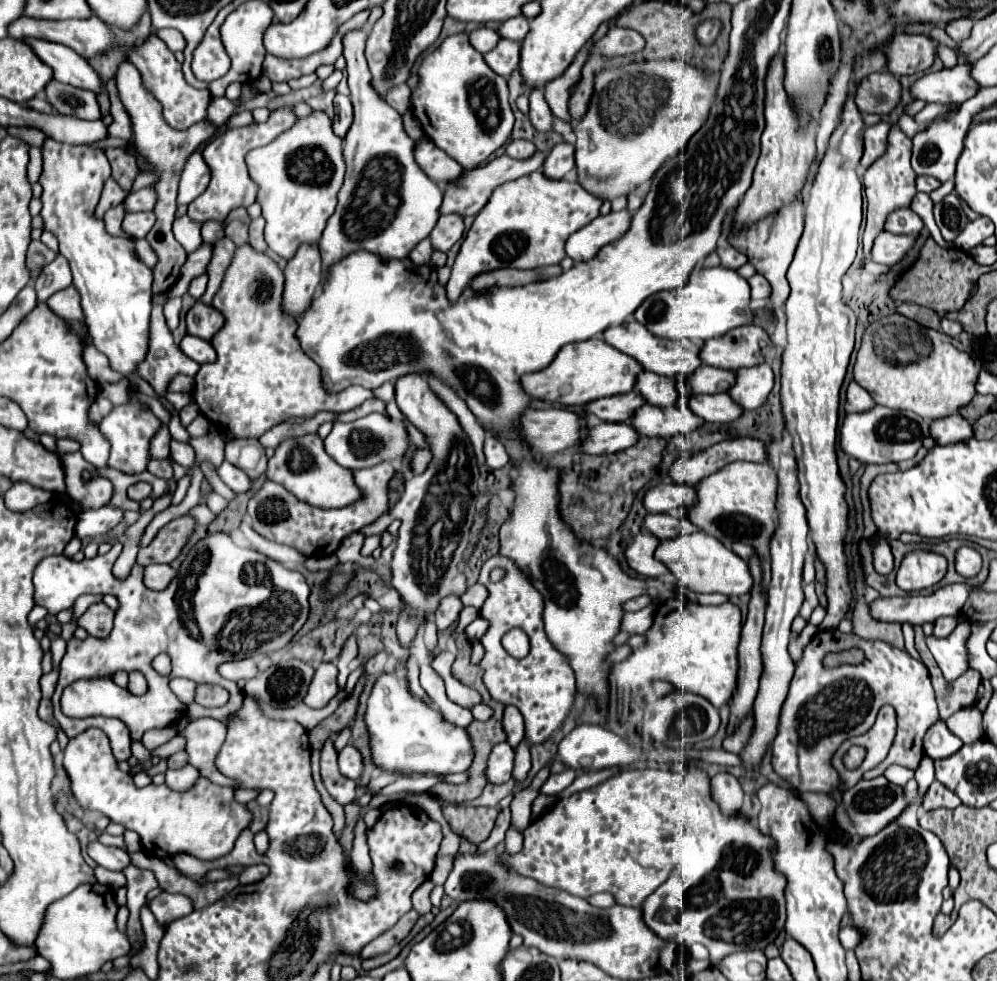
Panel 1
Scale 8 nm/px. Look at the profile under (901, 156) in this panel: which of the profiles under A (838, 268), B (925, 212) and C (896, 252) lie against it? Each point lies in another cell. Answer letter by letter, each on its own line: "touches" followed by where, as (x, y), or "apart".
A: touches (862, 186)
B: touches (912, 198)
C: touches (873, 245)

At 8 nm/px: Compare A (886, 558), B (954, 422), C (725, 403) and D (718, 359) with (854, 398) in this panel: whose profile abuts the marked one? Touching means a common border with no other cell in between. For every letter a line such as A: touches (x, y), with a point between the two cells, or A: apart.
A: apart
B: apart
C: apart
D: apart

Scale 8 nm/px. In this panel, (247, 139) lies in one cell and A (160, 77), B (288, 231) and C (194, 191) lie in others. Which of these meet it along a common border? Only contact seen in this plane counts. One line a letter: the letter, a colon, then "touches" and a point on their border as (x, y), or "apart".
A: apart
B: touches (260, 147)
C: touches (209, 180)

